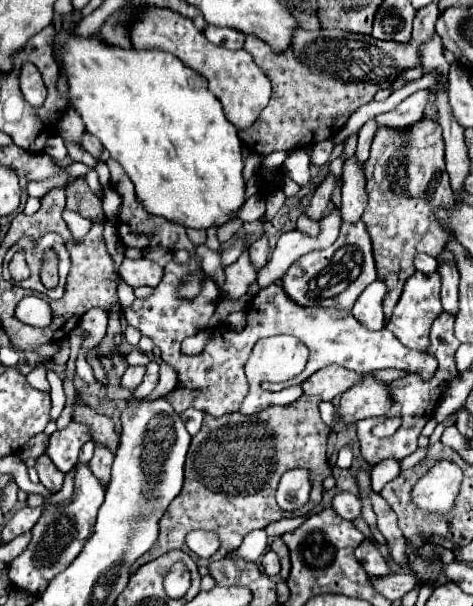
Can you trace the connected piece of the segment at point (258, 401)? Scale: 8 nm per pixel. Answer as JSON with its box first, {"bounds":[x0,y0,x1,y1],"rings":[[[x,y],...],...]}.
{"bounds":[240,385,302,415],"rings":[[[250,385],[250,393],[246,395],[240,411],[252,415],[252,413],[258,413],[272,405],[290,405],[300,395],[302,395],[300,387],[288,387],[282,391],[264,391],[264,389],[260,389],[260,385]]]}

